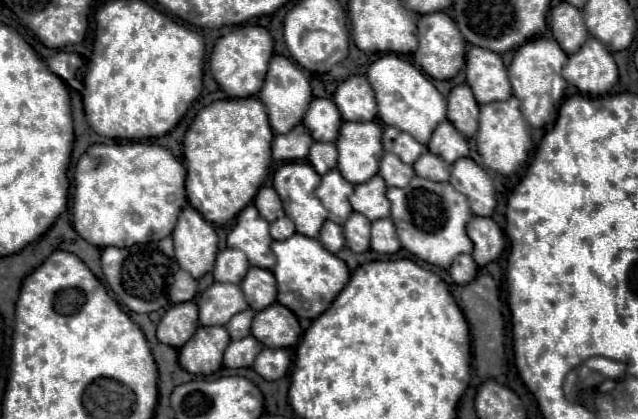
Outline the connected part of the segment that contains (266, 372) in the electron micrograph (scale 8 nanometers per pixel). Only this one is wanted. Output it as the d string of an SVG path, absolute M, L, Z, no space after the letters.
M263 348L253 368L265 380L279 380L287 374L289 364L291 364L291 358L285 348Z

